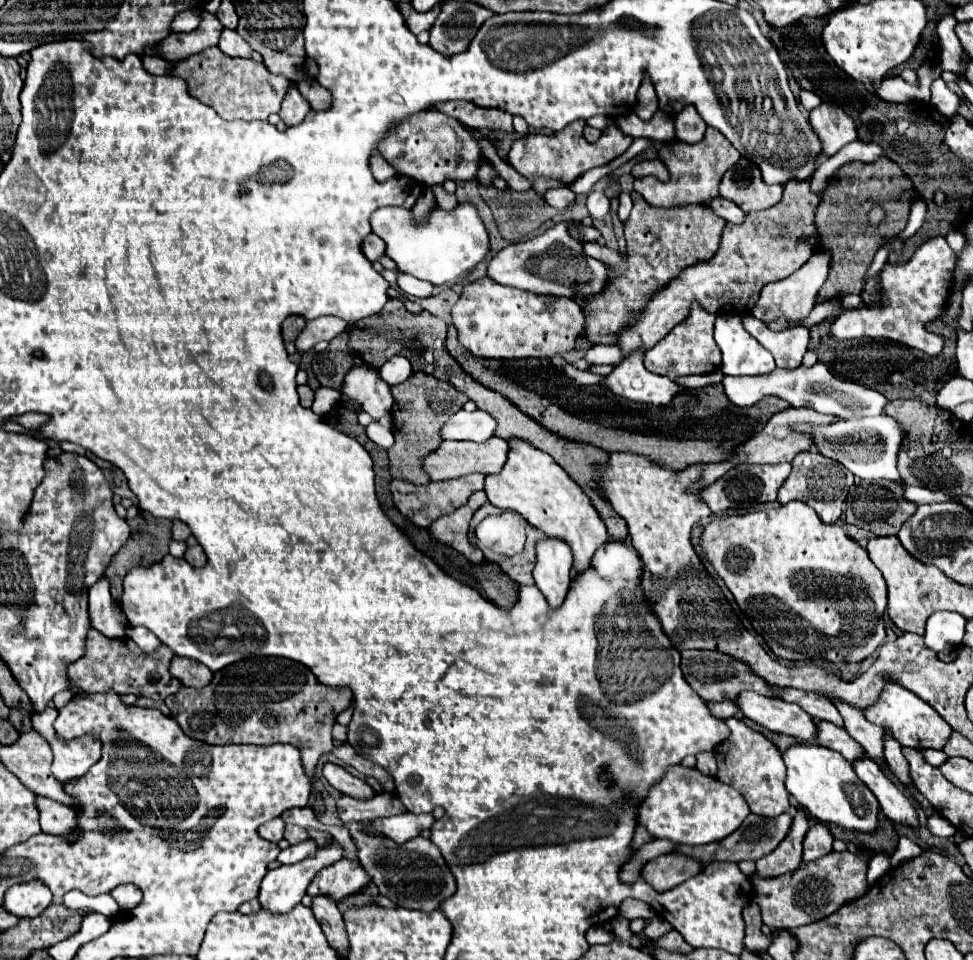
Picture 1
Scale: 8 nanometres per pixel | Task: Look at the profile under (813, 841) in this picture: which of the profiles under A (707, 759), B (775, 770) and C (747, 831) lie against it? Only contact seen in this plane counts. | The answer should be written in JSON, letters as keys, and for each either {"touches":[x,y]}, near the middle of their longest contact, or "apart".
{"A":"apart","B":"apart","C":"apart"}

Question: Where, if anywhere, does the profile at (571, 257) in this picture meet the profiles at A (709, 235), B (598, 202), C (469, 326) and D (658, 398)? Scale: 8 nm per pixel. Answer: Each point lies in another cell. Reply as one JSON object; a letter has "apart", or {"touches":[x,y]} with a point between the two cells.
{"A":{"touches":[602,263]},"B":"apart","C":{"touches":[527,290]},"D":"apart"}

